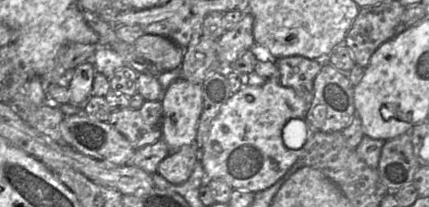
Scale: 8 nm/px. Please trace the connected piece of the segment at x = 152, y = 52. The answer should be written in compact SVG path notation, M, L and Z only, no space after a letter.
M144 34L133 46L139 55L165 71L180 68L182 65L184 48L164 36Z

